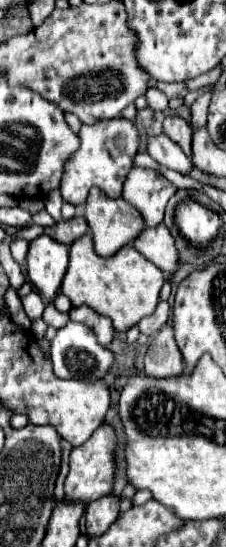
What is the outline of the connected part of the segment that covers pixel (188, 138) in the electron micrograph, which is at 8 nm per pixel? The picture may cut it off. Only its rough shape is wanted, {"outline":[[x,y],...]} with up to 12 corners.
{"outline":[[178,117],[164,119],[164,133],[190,157],[192,131]]}

